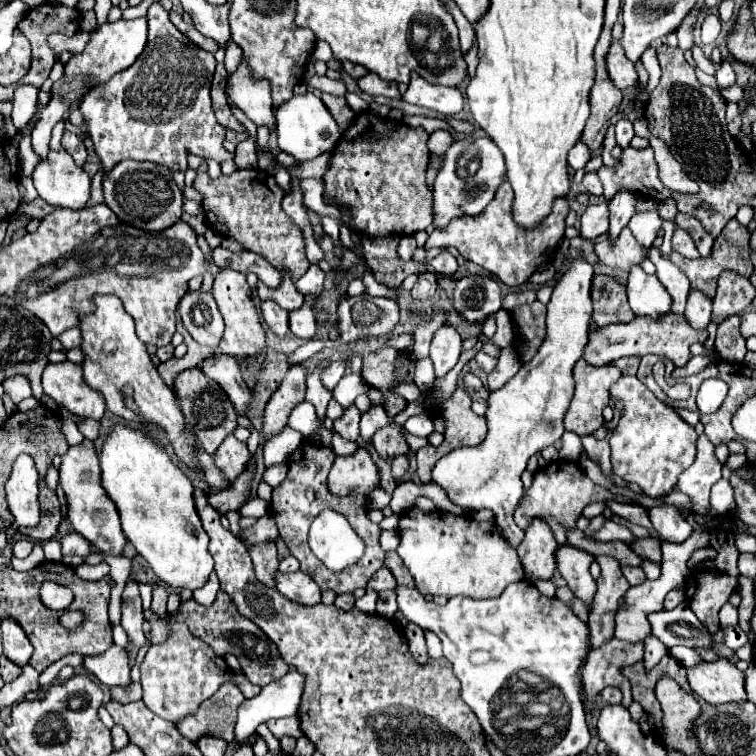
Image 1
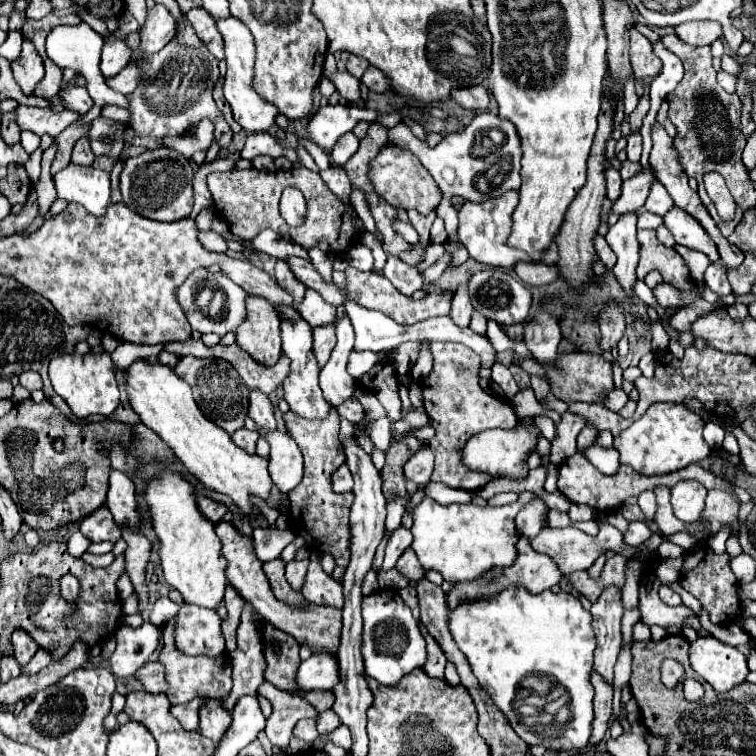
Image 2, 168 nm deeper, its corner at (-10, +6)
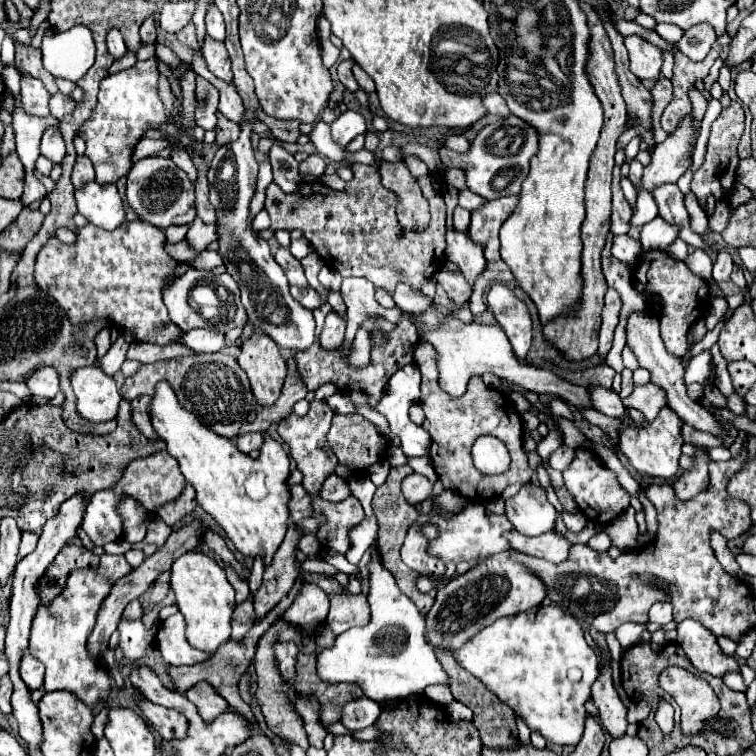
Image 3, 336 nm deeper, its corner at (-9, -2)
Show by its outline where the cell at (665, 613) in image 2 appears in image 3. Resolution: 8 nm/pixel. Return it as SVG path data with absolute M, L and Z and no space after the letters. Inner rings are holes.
M625 622L621 624L615 634L617 634L617 640L623 648L631 648L633 644L639 644L641 642L641 634L647 630L647 624L633 624L633 622Z

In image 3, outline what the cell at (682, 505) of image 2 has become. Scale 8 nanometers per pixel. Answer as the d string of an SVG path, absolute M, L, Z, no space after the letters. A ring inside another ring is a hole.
M699 452L697 456L697 464L693 466L693 470L685 472L675 484L673 484L673 490L677 494L679 500L691 500L693 496L705 492L705 488L709 486L709 472L707 472L707 452Z

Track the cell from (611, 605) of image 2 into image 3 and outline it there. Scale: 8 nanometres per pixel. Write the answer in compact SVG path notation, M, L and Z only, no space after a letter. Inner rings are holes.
M597 646L599 654L601 654L601 674L593 684L591 690L591 698L599 710L599 718L601 724L605 726L605 730L617 738L621 734L625 734L627 730L627 708L623 706L623 702L619 700L615 688L613 688L613 676L611 676L611 654L609 650Z

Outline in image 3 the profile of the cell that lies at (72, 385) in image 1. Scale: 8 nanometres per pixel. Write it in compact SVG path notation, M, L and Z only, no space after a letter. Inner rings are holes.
M99 366L77 368L77 372L71 374L71 388L77 398L77 412L83 420L97 424L117 416L121 402L119 388Z

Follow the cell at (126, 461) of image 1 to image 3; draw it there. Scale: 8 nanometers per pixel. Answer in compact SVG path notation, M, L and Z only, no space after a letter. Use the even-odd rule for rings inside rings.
M185 552L171 566L171 590L187 622L187 640L205 652L215 652L231 636L231 614L235 610L235 590L225 578L221 564L205 552Z

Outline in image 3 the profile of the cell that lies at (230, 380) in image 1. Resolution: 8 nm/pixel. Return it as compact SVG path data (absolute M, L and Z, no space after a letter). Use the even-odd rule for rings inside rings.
M167 380L155 386L155 394L149 402L149 416L155 432L167 444L167 452L179 462L181 474L193 484L199 506L215 518L239 552L245 556L263 556L269 566L275 550L285 538L289 520L289 488L285 486L289 456L283 446L265 432L265 442L257 459L239 452L233 440L217 436L189 410L181 408Z

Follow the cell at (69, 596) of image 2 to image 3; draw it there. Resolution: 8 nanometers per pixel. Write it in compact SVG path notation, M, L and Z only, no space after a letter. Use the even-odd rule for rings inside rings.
M101 556L101 566L97 570L73 570L67 578L65 590L49 606L39 606L33 618L29 654L35 656L45 666L45 690L69 690L75 692L87 706L97 708L105 706L105 700L111 690L111 682L103 662L87 654L85 642L93 630L97 610L103 598L109 594L113 582L123 578L133 568L127 564L125 556Z

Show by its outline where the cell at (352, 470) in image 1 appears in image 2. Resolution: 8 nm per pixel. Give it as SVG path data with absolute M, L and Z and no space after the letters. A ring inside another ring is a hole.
M342 464L334 474L332 474L332 490L334 492L352 492L352 476L346 464Z

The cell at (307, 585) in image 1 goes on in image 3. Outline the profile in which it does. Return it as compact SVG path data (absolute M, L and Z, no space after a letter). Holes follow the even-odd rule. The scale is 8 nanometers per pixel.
M329 594L329 614L325 618L325 628L333 634L341 634L353 626L369 622L369 606L365 596L355 594Z

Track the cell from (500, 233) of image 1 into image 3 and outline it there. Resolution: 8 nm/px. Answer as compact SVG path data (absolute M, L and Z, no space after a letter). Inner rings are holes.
M503 196L491 202L485 202L481 208L471 212L471 222L467 234L475 244L481 244L487 262L499 260L499 228L505 218L515 210L519 196Z

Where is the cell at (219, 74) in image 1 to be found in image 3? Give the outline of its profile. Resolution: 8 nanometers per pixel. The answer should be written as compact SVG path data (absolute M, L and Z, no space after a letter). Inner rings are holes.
M217 112L217 128L215 128L215 132L217 132L217 142L215 144L229 144L229 142L239 138L239 126L233 120L225 118L221 112Z

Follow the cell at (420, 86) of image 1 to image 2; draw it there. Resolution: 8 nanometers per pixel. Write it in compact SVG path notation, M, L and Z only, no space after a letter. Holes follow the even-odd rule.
M480 84L480 86L472 86L472 88L454 90L452 100L462 104L468 110L484 112L484 110L488 110L488 104L490 104L490 92L488 92L486 84Z

